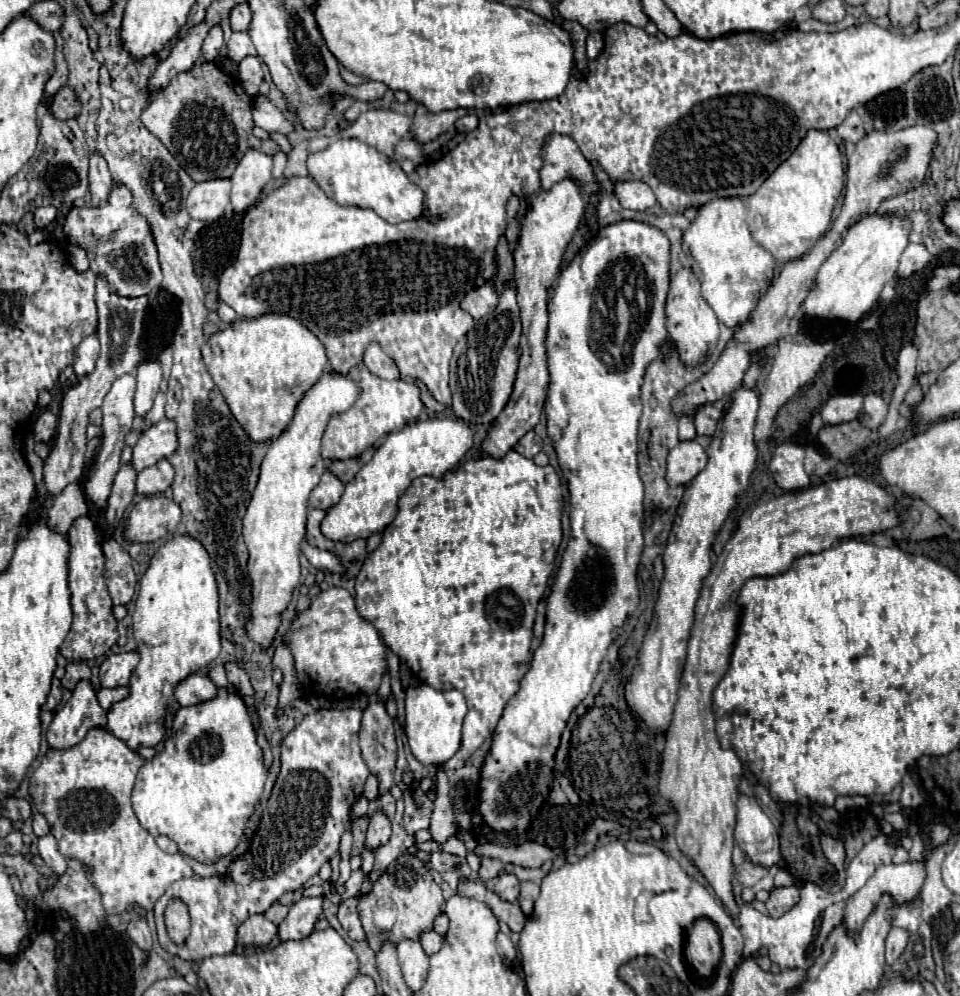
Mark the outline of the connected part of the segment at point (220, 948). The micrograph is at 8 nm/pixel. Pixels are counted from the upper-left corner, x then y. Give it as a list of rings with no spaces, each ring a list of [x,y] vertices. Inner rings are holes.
[[[318,709],[312,715],[306,715],[302,723],[288,733],[288,737],[282,741],[282,769],[276,779],[276,785],[272,789],[272,797],[268,801],[268,809],[262,815],[260,827],[252,837],[252,847],[248,853],[238,857],[230,865],[230,881],[224,881],[222,877],[190,877],[180,879],[168,887],[168,891],[158,899],[154,905],[154,917],[158,927],[158,939],[160,945],[186,961],[200,961],[208,955],[226,955],[232,953],[236,947],[236,929],[242,921],[246,921],[250,915],[264,913],[274,901],[278,901],[286,891],[300,889],[310,877],[314,877],[324,863],[328,863],[340,847],[342,835],[352,827],[352,805],[362,795],[364,781],[370,775],[358,745],[358,731],[360,731],[360,719],[362,709]],[[180,899],[186,903],[190,913],[190,935],[182,945],[176,945],[170,941],[164,925],[164,909],[168,901]]]

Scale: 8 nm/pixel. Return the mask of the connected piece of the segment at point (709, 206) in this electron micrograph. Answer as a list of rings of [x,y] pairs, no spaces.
[[[728,197],[728,199],[712,199],[708,201],[704,207],[698,209],[696,219],[692,221],[692,225],[688,227],[688,231],[684,233],[682,245],[688,247],[690,255],[694,257],[694,261],[700,267],[700,283],[702,283],[702,297],[706,299],[706,303],[714,309],[716,317],[720,323],[724,323],[730,329],[738,329],[740,325],[748,323],[752,317],[752,311],[756,309],[760,297],[768,291],[772,277],[774,277],[774,257],[760,247],[746,225],[746,207],[738,197]]]

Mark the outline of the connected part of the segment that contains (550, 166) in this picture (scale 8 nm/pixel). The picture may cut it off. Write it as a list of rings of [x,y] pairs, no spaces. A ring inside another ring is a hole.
[[[550,135],[544,145],[544,167],[540,171],[542,189],[548,191],[554,183],[570,177],[588,195],[600,193],[600,183],[592,163],[580,153],[576,141],[566,135]]]

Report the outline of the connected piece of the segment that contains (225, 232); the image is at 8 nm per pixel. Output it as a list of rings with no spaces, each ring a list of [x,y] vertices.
[[[242,215],[220,217],[206,225],[196,239],[194,269],[202,281],[206,293],[218,287],[218,279],[226,267],[232,265],[238,253],[238,241],[242,233]]]

